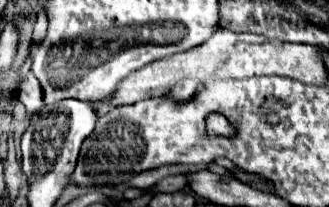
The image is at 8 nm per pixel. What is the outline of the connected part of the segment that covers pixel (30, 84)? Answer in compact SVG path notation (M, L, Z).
M28 71L26 77L20 81L18 101L24 103L24 107L26 107L28 113L38 113L38 111L42 109L42 105L44 105L40 83L38 83L38 79L36 79L30 71Z

